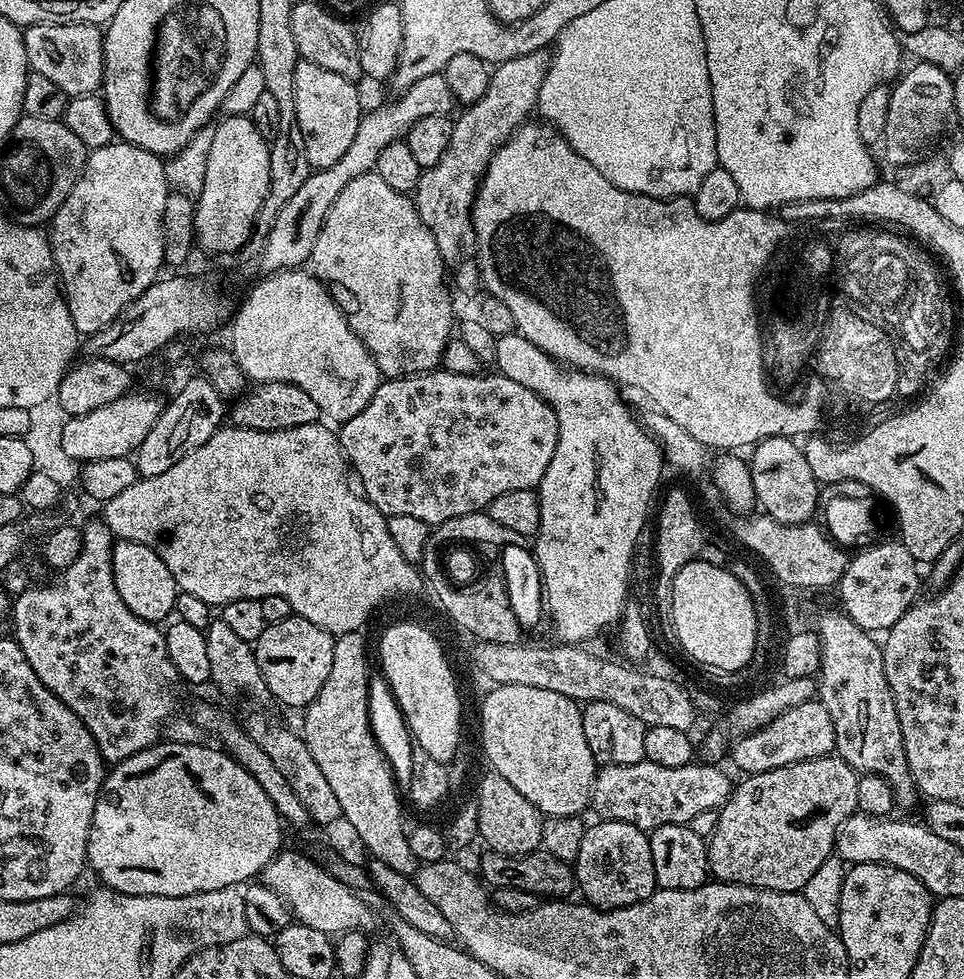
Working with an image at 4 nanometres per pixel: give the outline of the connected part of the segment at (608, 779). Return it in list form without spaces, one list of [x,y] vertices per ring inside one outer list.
[[[646,759],[638,761],[637,764],[605,764],[596,774],[596,781],[592,787],[591,807],[596,808],[595,815],[601,820],[630,822],[639,828],[651,830],[667,824],[688,824],[694,818],[694,814],[702,814],[702,810],[723,808],[732,794],[733,787],[734,780],[712,762],[693,762],[673,768],[658,766]]]

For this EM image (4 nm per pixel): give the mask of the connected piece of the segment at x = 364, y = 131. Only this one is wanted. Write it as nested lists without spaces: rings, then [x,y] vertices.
[[[443,72],[418,78],[414,86],[403,89],[397,96],[400,96],[397,100],[380,104],[373,112],[365,111],[358,122],[358,130],[350,141],[350,147],[342,153],[342,158],[338,158],[334,166],[312,171],[306,182],[302,182],[302,187],[290,197],[290,202],[286,202],[286,206],[278,210],[278,218],[274,218],[274,226],[270,226],[266,246],[258,261],[259,267],[265,268],[265,273],[303,269],[312,259],[314,242],[318,242],[326,214],[330,214],[334,198],[338,198],[338,194],[346,190],[346,182],[354,182],[354,178],[362,178],[362,174],[373,171],[378,162],[378,154],[382,154],[382,150],[386,150],[390,142],[405,139],[414,122],[431,116],[448,116],[451,108],[457,107],[450,82],[446,82]]]

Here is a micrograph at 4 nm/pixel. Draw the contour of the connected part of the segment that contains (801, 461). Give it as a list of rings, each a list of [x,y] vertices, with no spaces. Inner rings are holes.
[[[775,436],[760,441],[751,449],[750,467],[757,505],[767,515],[783,524],[807,524],[815,512],[817,515],[821,485],[810,471],[803,447],[795,439]]]

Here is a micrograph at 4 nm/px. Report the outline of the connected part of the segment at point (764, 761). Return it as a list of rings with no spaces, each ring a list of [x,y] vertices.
[[[813,698],[794,706],[774,722],[762,726],[758,730],[741,736],[731,745],[730,760],[741,768],[741,773],[751,774],[774,770],[778,766],[790,766],[790,762],[806,762],[814,758],[831,756],[836,750],[836,735],[834,734],[834,721],[826,706],[822,706],[819,699]]]

